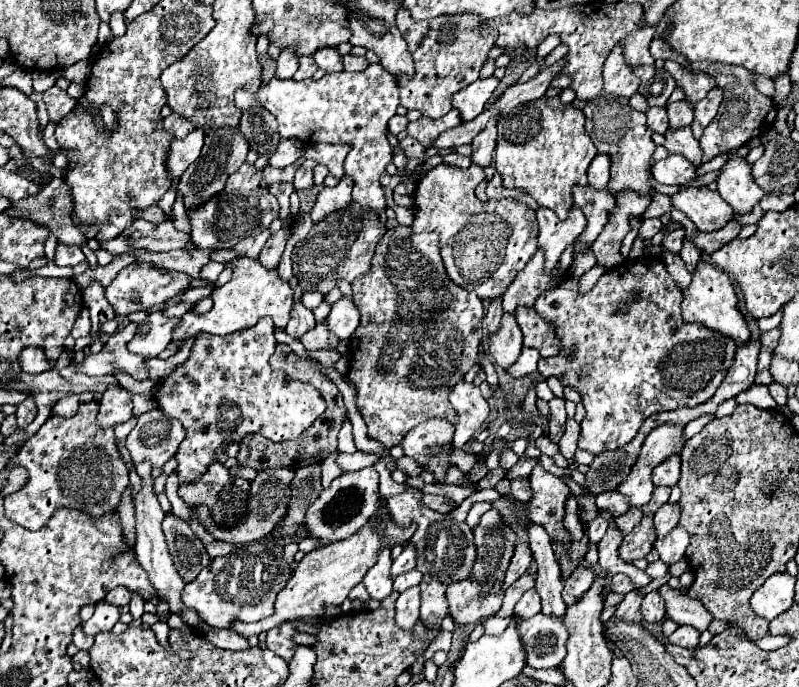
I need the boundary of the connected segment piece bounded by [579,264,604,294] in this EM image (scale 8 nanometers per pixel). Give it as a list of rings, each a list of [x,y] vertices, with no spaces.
[[[596,264],[596,266],[592,267],[589,271],[582,275],[579,281],[580,294],[584,294],[588,292],[588,290],[591,290],[602,274],[604,274],[603,266]]]

